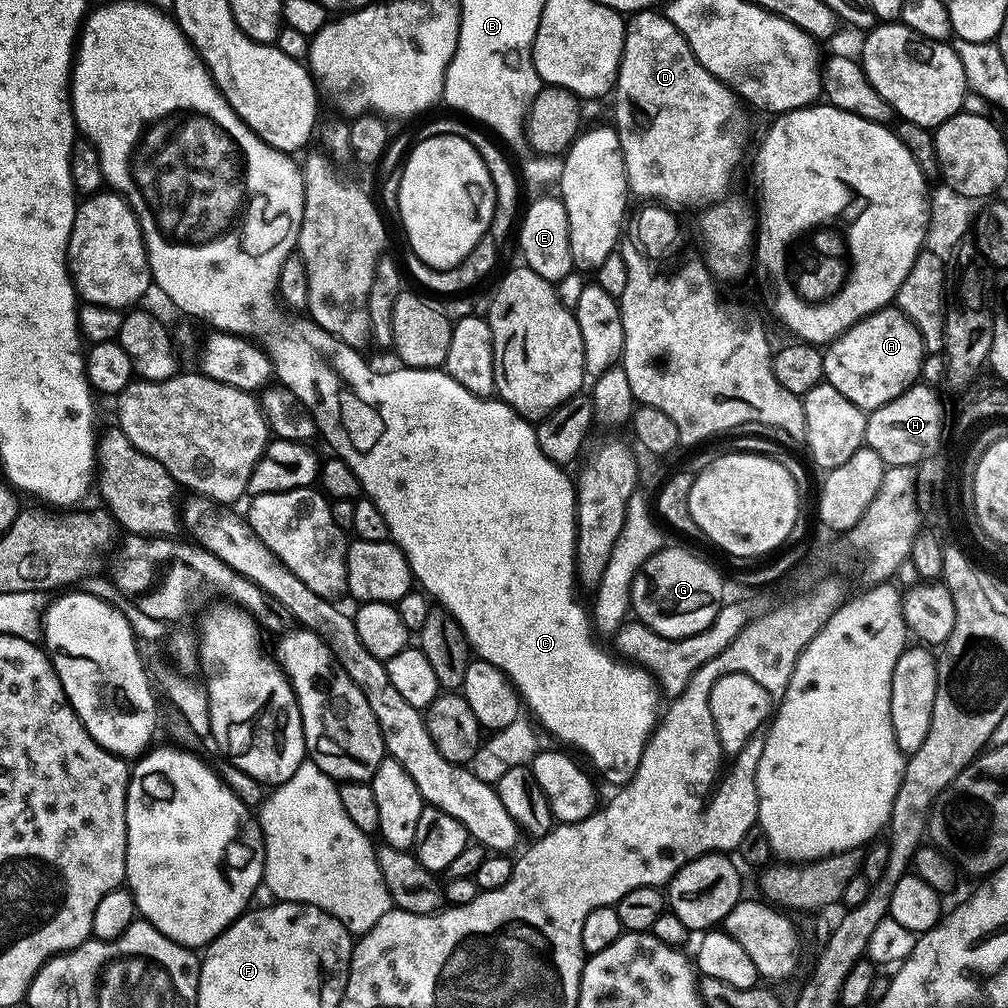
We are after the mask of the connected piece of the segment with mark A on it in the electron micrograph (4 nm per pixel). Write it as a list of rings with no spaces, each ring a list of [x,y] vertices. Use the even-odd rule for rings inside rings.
[[[895,306],[880,309],[858,323],[848,332],[833,340],[823,349],[824,380],[850,398],[854,406],[871,410],[894,402],[920,380],[920,367],[924,365],[925,351],[922,334],[906,318],[906,314]]]

